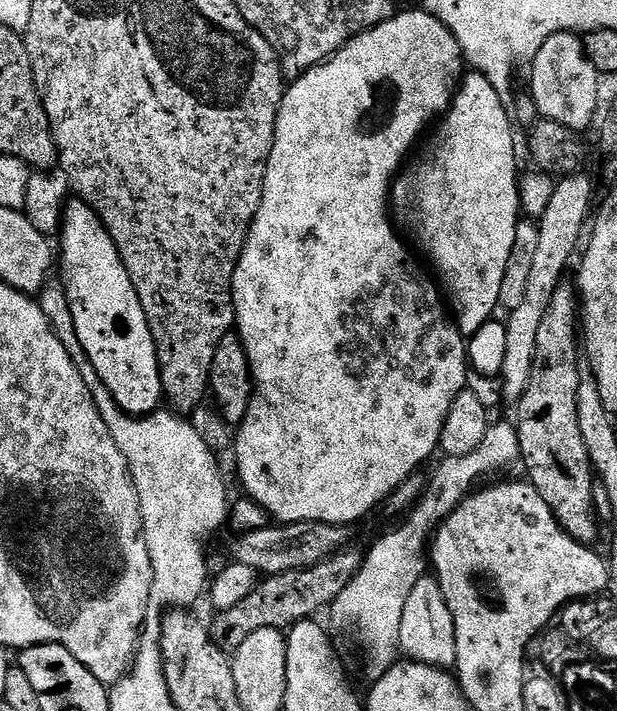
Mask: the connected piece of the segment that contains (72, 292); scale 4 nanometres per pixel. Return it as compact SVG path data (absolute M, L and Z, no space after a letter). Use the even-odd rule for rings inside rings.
M79 198L69 199L64 206L58 233L58 276L59 272L66 298L70 298L70 311L74 313L74 330L78 330L78 342L82 342L86 358L90 358L98 378L102 378L106 390L110 390L114 402L118 402L118 406L122 406L122 410L129 412L131 416L148 416L157 411L161 407L160 400L165 399L165 394L156 343L146 314L142 310L142 302L134 290L134 282L126 270L123 258L120 257L118 246L114 246L114 238L110 238L107 226L99 214Z

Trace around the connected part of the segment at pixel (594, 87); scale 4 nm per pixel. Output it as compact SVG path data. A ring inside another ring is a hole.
M555 32L530 61L532 100L541 117L568 127L577 134L592 124L600 104L601 73L590 62L583 39L574 32Z

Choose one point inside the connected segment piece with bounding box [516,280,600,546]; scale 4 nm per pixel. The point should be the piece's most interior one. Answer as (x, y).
(552, 450)

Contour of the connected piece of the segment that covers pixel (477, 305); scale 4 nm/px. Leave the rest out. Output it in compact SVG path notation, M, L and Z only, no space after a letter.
M469 71L461 79L456 89L456 95L452 98L452 105L449 106L446 115L443 117L442 123L444 125L437 130L436 137L428 144L428 149L412 165L409 163L399 173L398 179L393 183L390 193L390 204L394 209L394 216L398 224L398 219L400 219L401 225L399 224L399 227L401 229L404 227L416 239L417 246L428 255L428 260L432 263L433 268L431 268L431 271L433 273L435 273L434 271L437 272L435 275L438 277L439 287L450 305L450 312L456 321L456 327L459 328L460 333L465 338L470 338L475 332L482 330L484 323L497 315L496 312L500 308L500 295L502 294L502 278L506 278L506 266L510 262L510 250L514 250L514 234L522 219L520 186L518 175L516 176L518 161L514 154L514 141L510 138L511 126L508 114L509 109L506 107L506 101L498 98L498 90L494 90L494 86L490 86L490 82L486 82L486 78L481 72Z

